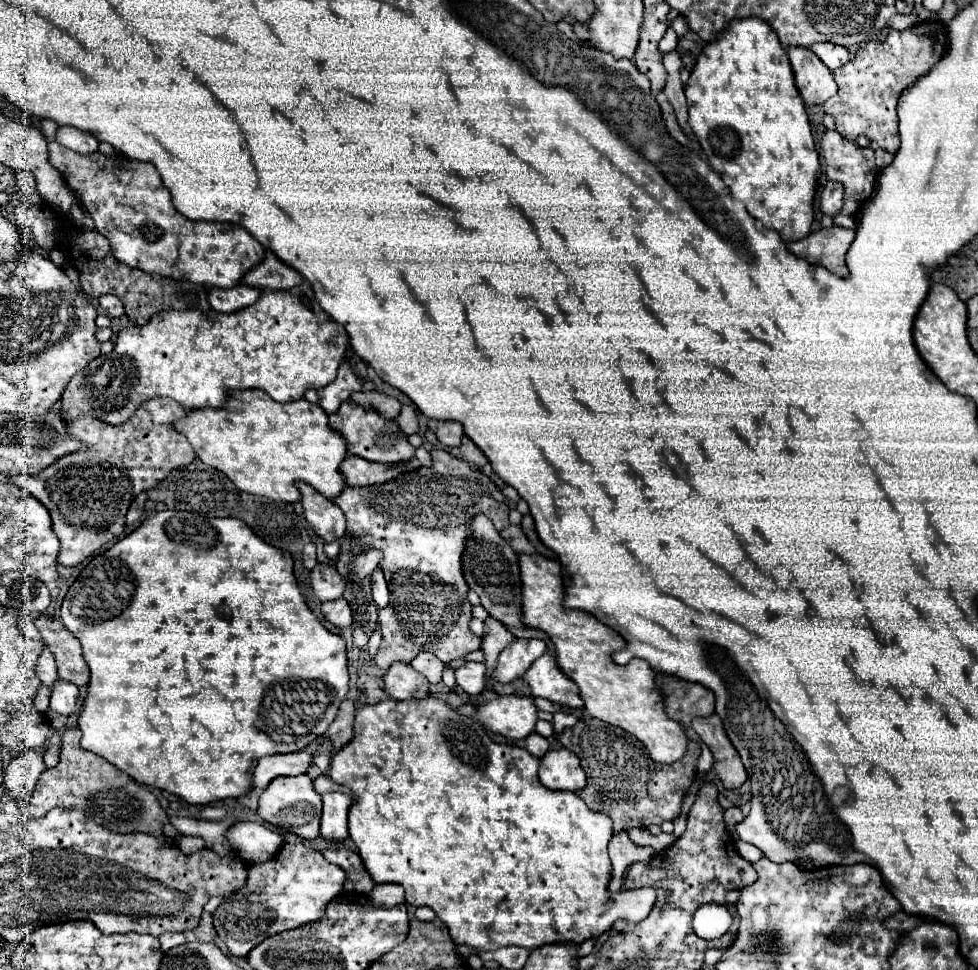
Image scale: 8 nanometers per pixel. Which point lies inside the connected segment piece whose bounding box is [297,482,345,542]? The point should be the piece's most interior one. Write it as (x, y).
(324, 517)

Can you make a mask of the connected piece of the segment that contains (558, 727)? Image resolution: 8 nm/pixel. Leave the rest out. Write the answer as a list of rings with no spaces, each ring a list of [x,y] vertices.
[[[557,712],[553,716],[553,730],[555,730],[555,734],[561,734],[565,728],[571,728],[575,722],[577,722],[575,716],[565,714],[565,712]]]

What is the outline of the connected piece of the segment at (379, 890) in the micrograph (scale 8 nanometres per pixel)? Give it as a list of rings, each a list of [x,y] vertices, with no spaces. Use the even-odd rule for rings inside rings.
[[[375,884],[369,898],[379,908],[393,908],[405,902],[405,892],[401,884]]]

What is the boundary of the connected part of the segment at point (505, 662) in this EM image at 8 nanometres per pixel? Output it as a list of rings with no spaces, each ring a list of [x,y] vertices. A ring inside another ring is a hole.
[[[513,640],[501,654],[499,654],[499,664],[495,668],[495,678],[499,682],[511,682],[515,678],[521,678],[529,666],[545,652],[545,642],[543,640]]]

